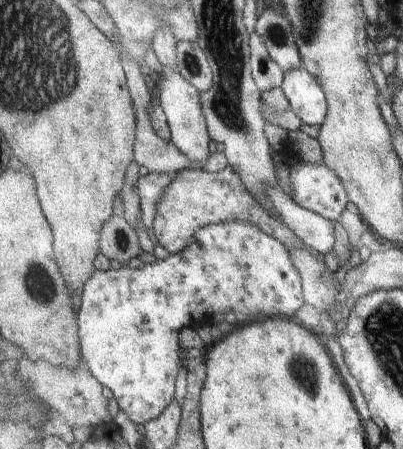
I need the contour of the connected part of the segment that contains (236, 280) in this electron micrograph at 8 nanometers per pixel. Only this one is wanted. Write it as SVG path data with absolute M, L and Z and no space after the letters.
M234 220L207 225L198 229L188 247L179 255L170 255L165 260L145 264L141 268L97 269L94 272L77 304L81 353L96 379L111 390L121 410L134 424L144 425L158 419L175 401L176 379L180 367L183 367L178 335L181 329L208 313L218 318L232 311L238 324L258 321L258 315L294 317L304 304L303 279L292 261L290 249L281 241L250 222Z

